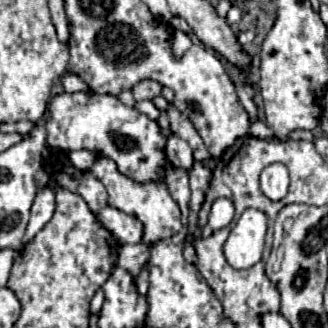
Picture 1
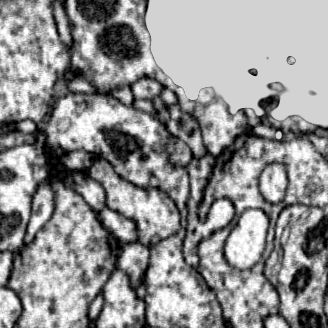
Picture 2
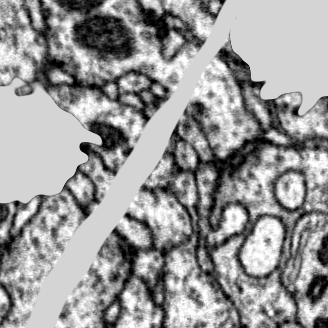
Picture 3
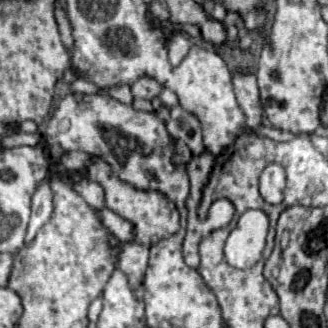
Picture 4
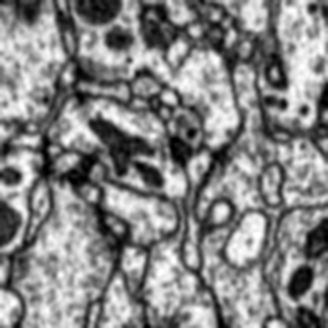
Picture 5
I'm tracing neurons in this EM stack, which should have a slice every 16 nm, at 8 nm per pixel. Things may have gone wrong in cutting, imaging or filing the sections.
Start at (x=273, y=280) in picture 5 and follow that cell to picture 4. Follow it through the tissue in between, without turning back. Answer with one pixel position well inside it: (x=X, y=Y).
(x=299, y=273)

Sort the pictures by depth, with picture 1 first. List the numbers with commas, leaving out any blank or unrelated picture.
1, 3, 2, 4, 5

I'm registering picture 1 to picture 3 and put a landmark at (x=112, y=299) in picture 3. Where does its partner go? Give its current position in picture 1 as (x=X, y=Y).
(x=96, y=291)

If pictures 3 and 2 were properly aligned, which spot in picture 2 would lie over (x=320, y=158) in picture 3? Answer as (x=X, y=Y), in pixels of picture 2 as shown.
(x=303, y=150)

